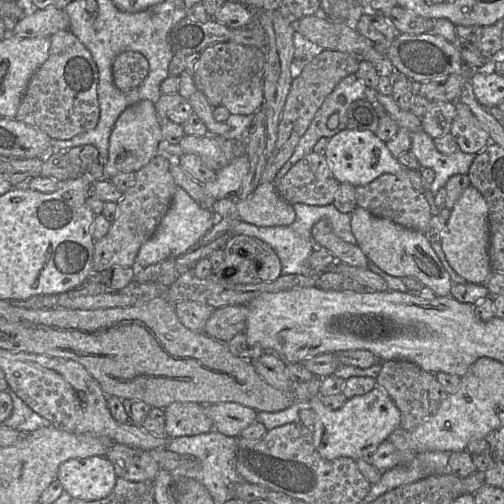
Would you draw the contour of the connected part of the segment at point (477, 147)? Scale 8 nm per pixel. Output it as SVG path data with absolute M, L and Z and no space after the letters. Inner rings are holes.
M455 102L456 114L452 122L450 134L454 137L459 150L468 154L478 154L490 143L490 136L470 108Z

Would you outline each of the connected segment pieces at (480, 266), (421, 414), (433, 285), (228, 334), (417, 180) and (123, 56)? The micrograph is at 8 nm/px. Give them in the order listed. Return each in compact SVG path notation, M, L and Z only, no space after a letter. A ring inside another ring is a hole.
M469 186L455 205L440 239L443 252L452 269L468 283L485 284L492 274L489 258L488 206L481 193Z
M404 359L381 362L376 387L383 388L400 411L399 427L412 431L429 416L429 384L434 374Z
M359 206L351 213L351 230L369 261L385 273L399 278L414 277L436 296L450 295L452 281L423 232L404 228Z
M233 305L214 309L206 322L204 333L222 343L244 333L248 315L247 305Z
M346 128L329 138L324 156L334 177L339 183L348 183L354 187L358 187L369 184L383 174L407 172L412 187L423 194L426 191L426 186L421 178L420 171L412 170L402 165L398 159L391 154L386 146L386 142L378 138L375 132Z
M124 51L113 61L113 82L120 91L129 92L143 82L148 71L149 63L145 56L139 52Z

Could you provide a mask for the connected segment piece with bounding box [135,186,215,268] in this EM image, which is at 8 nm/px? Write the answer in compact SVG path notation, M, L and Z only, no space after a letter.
M177 186L171 205L155 233L139 249L135 267L145 268L185 253L212 227L214 222L215 215L211 210L201 206L184 189Z

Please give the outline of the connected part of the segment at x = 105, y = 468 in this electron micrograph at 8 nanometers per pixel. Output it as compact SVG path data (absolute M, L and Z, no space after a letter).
M105 456L72 458L58 469L57 481L75 499L93 501L107 497L118 476Z

